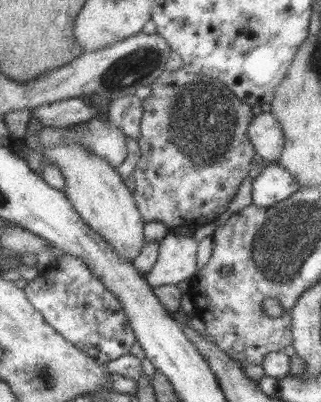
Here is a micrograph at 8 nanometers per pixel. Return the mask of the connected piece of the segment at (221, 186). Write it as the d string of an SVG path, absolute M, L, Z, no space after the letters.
M182 68L173 71L162 70L162 72L150 83L150 95L141 100L141 117L139 120L139 131L136 142L140 149L138 162L135 164L130 175L134 179L135 188L133 189L133 197L136 208L138 209L140 220L143 223L149 221L159 221L168 228L179 226L189 226L197 228L206 223L213 222L220 213L229 208L231 198L236 194L239 183L247 177L251 165L251 157L256 151L253 149L251 142L246 134L246 129L251 118L251 106L243 103L236 95L233 95L229 88L213 76L202 73L192 74Z

